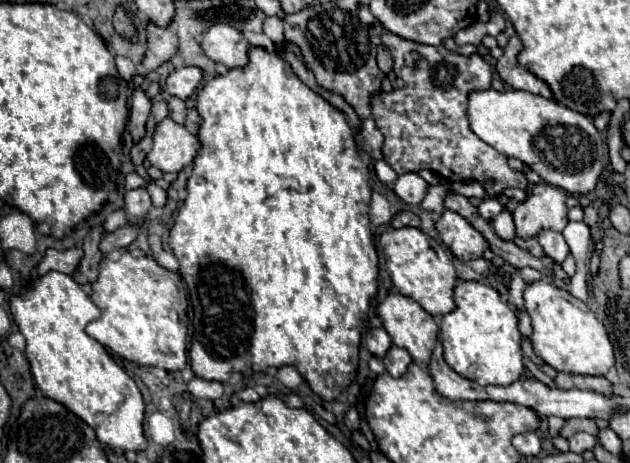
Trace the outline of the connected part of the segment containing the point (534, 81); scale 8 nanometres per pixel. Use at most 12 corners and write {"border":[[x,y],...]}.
{"border":[[512,36],[496,70],[506,86],[554,100],[544,80],[518,64],[522,42]]}

